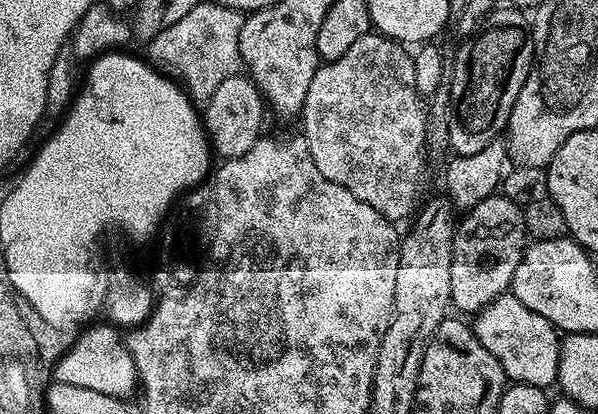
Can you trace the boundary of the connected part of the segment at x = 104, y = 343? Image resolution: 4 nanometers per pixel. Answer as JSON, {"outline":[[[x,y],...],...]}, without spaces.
{"outline":[[[101,322],[89,326],[78,337],[68,352],[57,362],[56,382],[67,382],[71,386],[87,386],[87,390],[99,390],[99,394],[111,394],[129,398],[139,388],[135,362],[125,345],[122,333],[116,327]]]}

